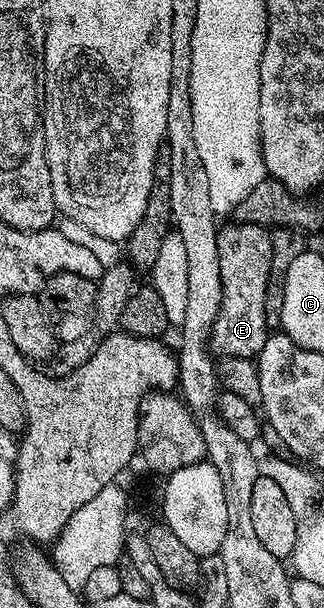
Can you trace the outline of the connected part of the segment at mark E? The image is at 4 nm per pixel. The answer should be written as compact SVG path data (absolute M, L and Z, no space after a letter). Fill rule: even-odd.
M230 222L217 234L217 258L221 262L223 297L217 322L211 327L209 345L216 357L258 357L265 346L269 329L265 322L266 280L270 276L271 232L261 224Z

